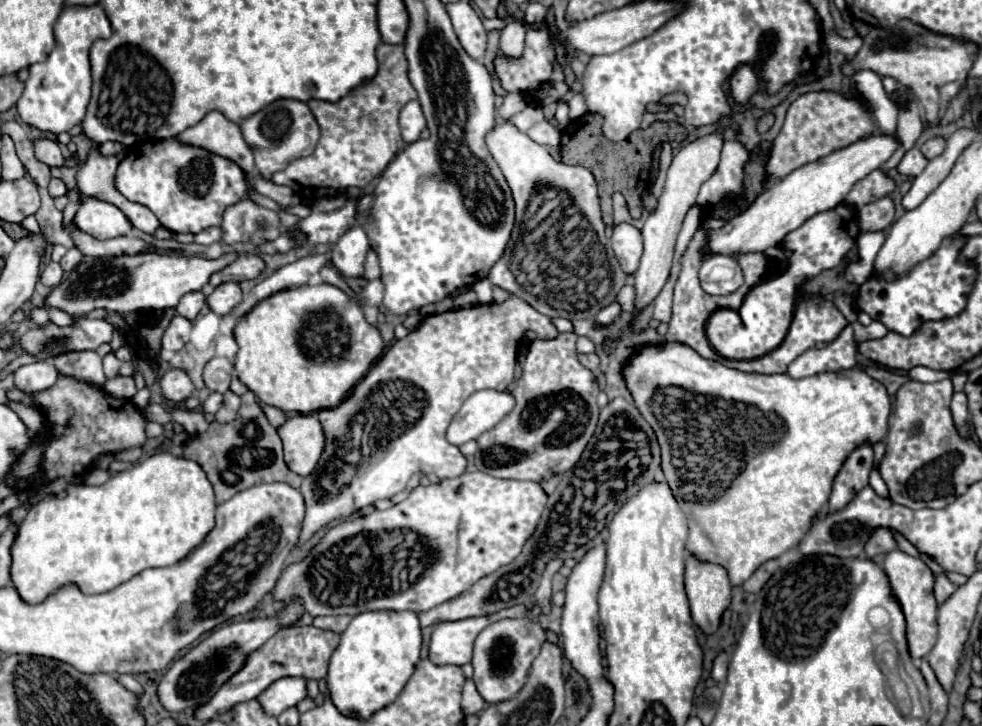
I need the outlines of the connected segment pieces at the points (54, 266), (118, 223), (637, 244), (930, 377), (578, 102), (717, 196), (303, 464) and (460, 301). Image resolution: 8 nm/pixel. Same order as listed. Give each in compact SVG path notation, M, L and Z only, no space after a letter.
M49 262L45 266L45 270L41 272L41 284L49 286L49 288L57 286L61 282L61 278L63 278L63 270L61 270L61 266L57 262Z
M97 198L83 200L81 208L75 214L75 226L99 240L119 238L133 230L131 222L117 206Z
M625 222L615 224L611 246L623 272L633 274L637 270L637 258L641 258L641 246L643 246L641 232L635 226L625 224Z
M916 366L908 371L908 376L911 379L925 383L951 378L953 374L954 371L932 370L924 366Z
M575 94L567 104L569 104L569 118L571 120L575 120L587 112L587 106L585 106L585 100L581 94Z
M725 140L721 162L717 172L701 186L701 192L695 200L695 204L715 204L723 200L725 196L741 196L743 194L743 168L749 160L749 150L739 140Z
M317 414L291 416L279 428L279 436L283 440L287 466L299 476L309 476L325 448L325 436Z
M467 290L455 298L455 308L469 308L477 304L477 294L473 290Z

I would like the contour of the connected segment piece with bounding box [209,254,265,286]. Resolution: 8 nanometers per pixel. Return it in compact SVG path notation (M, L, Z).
M243 254L239 260L235 260L231 266L223 268L221 272L215 272L209 280L211 286L219 286L225 282L243 282L257 278L265 270L265 262L259 254Z

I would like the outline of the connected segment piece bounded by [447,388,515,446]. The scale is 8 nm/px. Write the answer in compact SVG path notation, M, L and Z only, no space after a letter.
M487 388L471 394L461 406L459 414L453 418L447 430L447 440L455 446L461 446L467 440L479 438L483 432L499 424L499 420L503 420L513 406L515 398L511 392Z

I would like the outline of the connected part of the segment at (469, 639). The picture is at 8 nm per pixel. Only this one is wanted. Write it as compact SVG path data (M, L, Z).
M513 606L503 612L481 616L481 618L467 618L457 622L439 622L431 634L431 646L429 646L429 660L433 664L455 664L463 666L471 662L473 642L475 636L491 622L499 618L517 618L525 616L527 606Z

